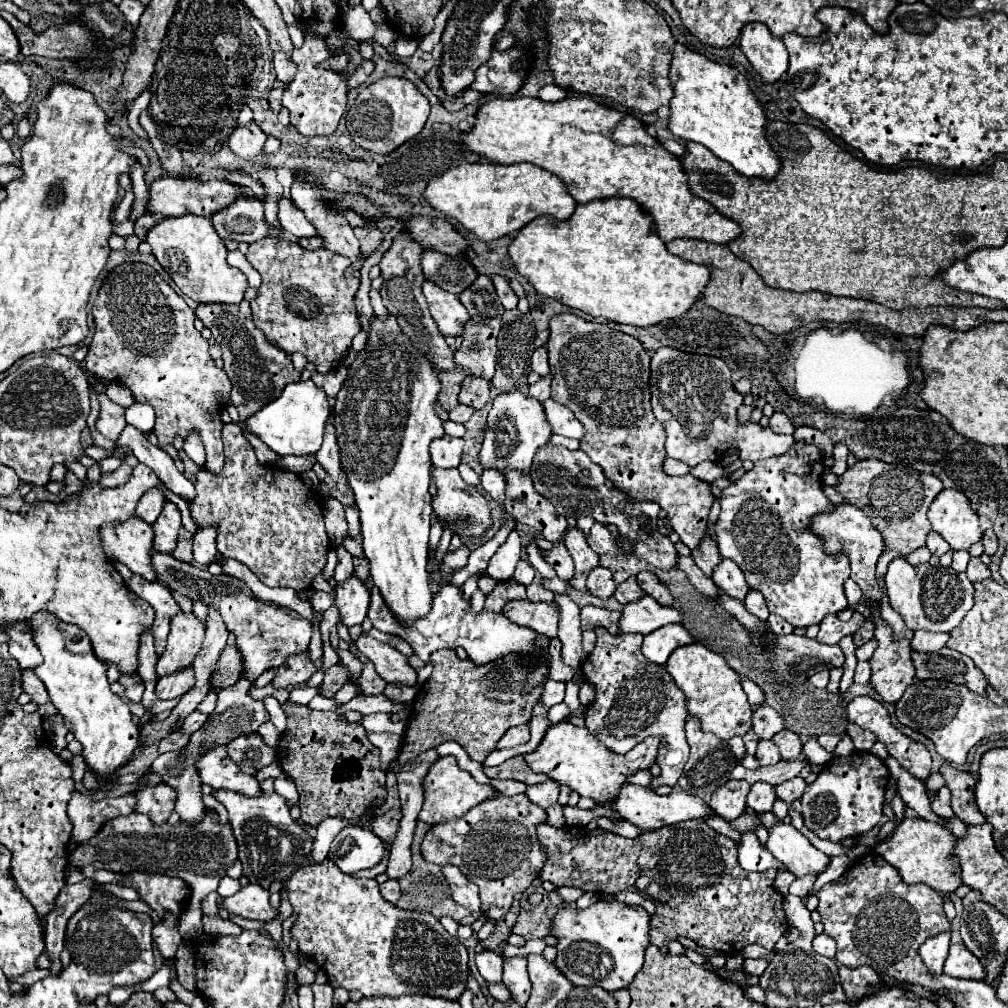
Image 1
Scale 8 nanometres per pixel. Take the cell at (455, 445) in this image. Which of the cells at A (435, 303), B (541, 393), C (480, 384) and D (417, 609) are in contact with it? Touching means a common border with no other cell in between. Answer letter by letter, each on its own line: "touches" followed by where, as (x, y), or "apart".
A: apart
B: apart
C: apart
D: touches (428, 448)

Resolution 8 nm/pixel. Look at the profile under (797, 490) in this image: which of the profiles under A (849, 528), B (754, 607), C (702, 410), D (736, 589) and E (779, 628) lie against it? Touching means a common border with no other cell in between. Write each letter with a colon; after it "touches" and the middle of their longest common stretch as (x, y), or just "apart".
A: touches (822, 542)
B: touches (763, 598)
C: touches (777, 455)
D: touches (740, 569)
E: touches (783, 618)

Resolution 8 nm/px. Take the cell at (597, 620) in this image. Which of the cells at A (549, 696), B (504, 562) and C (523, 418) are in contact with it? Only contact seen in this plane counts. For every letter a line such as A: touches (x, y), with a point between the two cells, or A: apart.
A: apart
B: apart
C: apart

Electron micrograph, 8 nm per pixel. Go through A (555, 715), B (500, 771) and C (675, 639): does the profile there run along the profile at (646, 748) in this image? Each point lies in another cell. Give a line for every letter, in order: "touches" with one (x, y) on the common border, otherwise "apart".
A: touches (556, 722)
B: touches (534, 770)
C: apart

